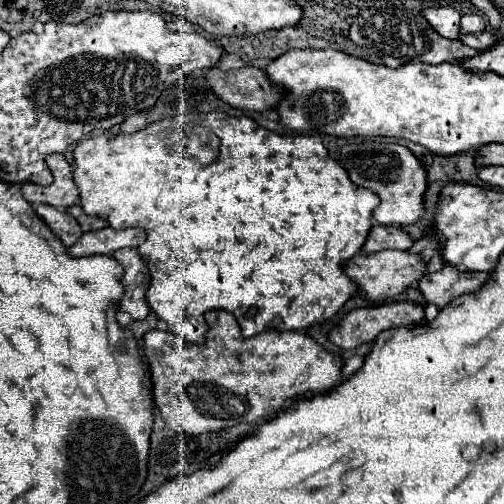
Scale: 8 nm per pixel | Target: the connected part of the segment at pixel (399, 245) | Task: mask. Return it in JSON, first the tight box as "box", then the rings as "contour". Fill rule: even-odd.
{"box":[361,224,413,252],"contour":[[[373,224],[361,250],[363,252],[379,252],[379,250],[389,250],[389,248],[409,250],[411,246],[413,246],[413,240],[401,228]]]}

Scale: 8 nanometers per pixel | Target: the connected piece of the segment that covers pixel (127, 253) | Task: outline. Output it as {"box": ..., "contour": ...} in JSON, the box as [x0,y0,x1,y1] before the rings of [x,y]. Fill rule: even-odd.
{"box":[113,248,149,320],"contour":[[[121,248],[113,252],[113,258],[123,266],[123,298],[119,302],[119,310],[131,314],[133,320],[143,320],[149,314],[149,306],[145,302],[149,270],[133,248]]]}

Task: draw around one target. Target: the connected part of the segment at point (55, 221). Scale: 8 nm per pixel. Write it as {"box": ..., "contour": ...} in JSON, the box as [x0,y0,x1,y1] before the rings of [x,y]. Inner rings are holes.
{"box":[35,206,81,248],"contour":[[[37,206],[35,212],[67,248],[73,246],[73,242],[77,242],[77,238],[81,236],[77,220],[69,216],[65,210],[57,210],[53,206]]]}

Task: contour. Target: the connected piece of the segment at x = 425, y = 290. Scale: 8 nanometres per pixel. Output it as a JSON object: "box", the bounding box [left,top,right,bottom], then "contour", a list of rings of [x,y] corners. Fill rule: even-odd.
{"box":[419,266,489,308],"contour":[[[443,266],[439,272],[423,276],[419,280],[419,292],[423,294],[425,302],[435,304],[437,308],[447,306],[449,300],[479,290],[483,286],[483,282],[489,276],[485,272],[457,272],[451,266]]]}

